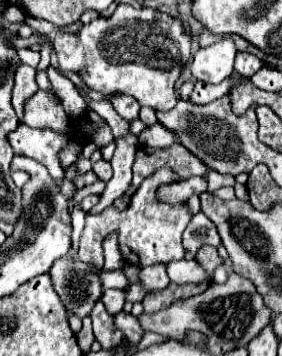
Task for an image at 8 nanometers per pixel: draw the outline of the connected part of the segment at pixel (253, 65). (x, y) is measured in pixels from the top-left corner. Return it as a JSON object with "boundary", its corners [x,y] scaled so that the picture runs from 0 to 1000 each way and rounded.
{"boundary":[[[844,146],[837,157],[837,180],[830,180],[830,197],[851,208],[851,213],[894,213],[908,208],[922,191],[929,191],[929,169],[887,146]]]}

